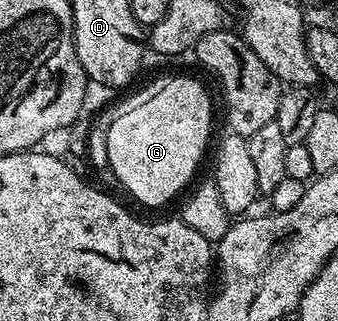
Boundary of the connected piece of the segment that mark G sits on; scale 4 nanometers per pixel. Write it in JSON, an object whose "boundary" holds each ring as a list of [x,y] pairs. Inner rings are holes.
{"boundary":[[[173,78],[150,98],[130,110],[122,109],[119,120],[111,124],[107,132],[109,170],[135,201],[161,206],[194,181],[193,173],[209,146],[212,130],[213,102],[204,84],[193,78]]]}

